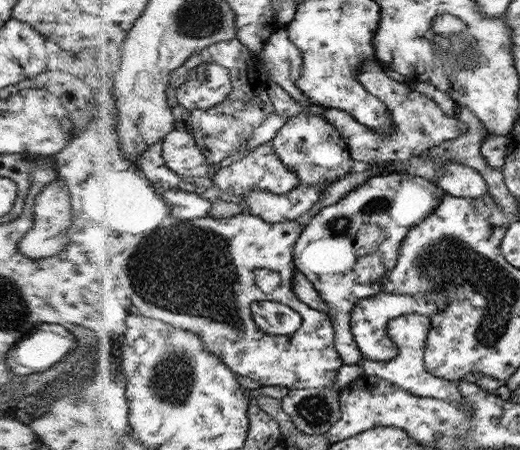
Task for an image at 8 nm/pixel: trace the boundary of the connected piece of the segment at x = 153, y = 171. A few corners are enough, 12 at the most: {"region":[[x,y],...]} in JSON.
{"region":[[162,143],[139,156],[138,167],[161,194],[186,179],[170,168]]}

